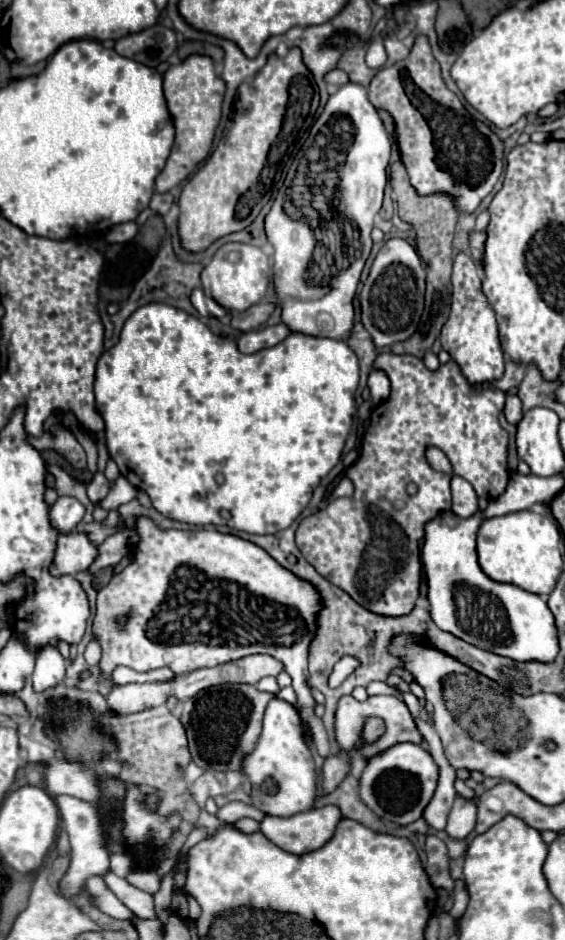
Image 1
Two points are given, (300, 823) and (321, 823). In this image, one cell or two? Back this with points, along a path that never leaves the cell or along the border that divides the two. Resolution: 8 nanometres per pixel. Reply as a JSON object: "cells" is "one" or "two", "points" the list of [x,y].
{"cells":"one","points":[[310,817]]}

